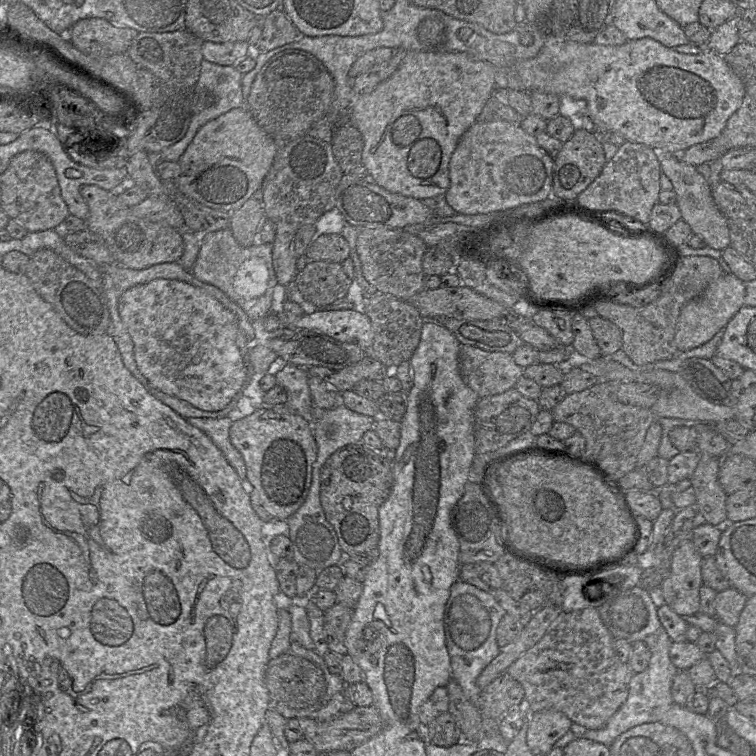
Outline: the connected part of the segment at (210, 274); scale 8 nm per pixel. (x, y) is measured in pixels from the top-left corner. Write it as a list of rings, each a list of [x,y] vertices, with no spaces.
[[[229,228],[209,232],[205,235],[200,235],[200,237],[201,246],[197,259],[190,271],[192,275],[198,280],[220,289],[241,307],[251,321],[268,315],[271,312],[274,288],[278,284],[272,261],[272,244],[257,241],[251,246],[241,246]]]

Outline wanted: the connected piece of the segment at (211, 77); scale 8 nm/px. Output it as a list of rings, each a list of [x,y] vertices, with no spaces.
[[[203,60],[201,63],[201,70],[199,79],[194,86],[194,93],[197,92],[210,92],[214,96],[214,102],[202,109],[199,113],[194,113],[190,117],[189,127],[186,134],[182,139],[173,145],[163,149],[160,152],[161,161],[174,161],[178,162],[188,145],[193,140],[195,134],[204,124],[213,120],[220,115],[230,111],[233,108],[244,106],[244,97],[242,94],[242,77],[243,74],[236,70],[233,66],[223,66]]]

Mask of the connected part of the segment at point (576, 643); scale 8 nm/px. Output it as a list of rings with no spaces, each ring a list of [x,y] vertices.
[[[597,608],[561,612],[542,639],[516,659],[505,673],[521,684],[526,711],[560,711],[572,723],[587,730],[599,729],[627,699],[634,674],[616,656],[613,640]]]

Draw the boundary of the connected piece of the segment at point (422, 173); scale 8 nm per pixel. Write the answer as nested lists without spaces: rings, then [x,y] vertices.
[[[547,37],[544,46],[538,54],[530,59],[519,61],[506,67],[494,65],[472,58],[463,52],[444,53],[438,51],[407,51],[397,70],[386,80],[378,84],[371,92],[354,94],[350,107],[349,122],[362,134],[363,150],[362,161],[368,170],[369,177],[389,192],[398,193],[416,199],[444,196],[450,186],[449,163],[451,156],[462,135],[476,122],[485,103],[497,89],[512,89],[526,91],[540,91],[558,96],[569,96],[574,100],[583,100],[587,107],[587,115],[594,123],[594,132],[604,129],[619,135],[626,141],[643,144],[660,154],[681,154],[695,144],[707,142],[718,137],[726,126],[729,118],[741,106],[746,89],[741,79],[727,64],[724,57],[715,52],[704,49],[699,54],[683,54],[674,49],[667,48],[652,38],[627,40],[621,45],[598,45],[595,43],[578,43],[562,39]]]

